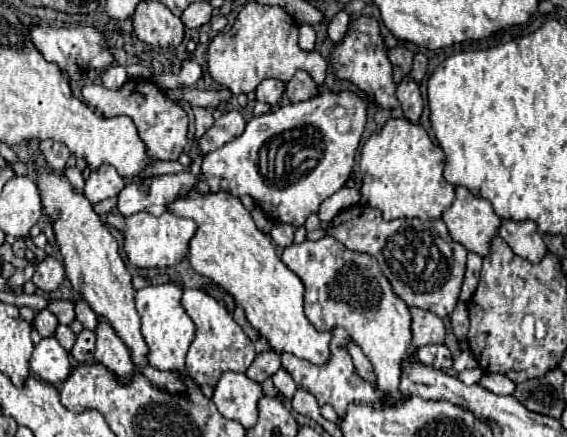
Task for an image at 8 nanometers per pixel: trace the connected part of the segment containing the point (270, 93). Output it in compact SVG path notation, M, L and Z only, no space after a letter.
M263 79L255 93L257 93L257 101L263 101L263 103L269 103L271 107L275 107L279 103L283 91L285 91L285 85L281 81L277 81L277 79Z

